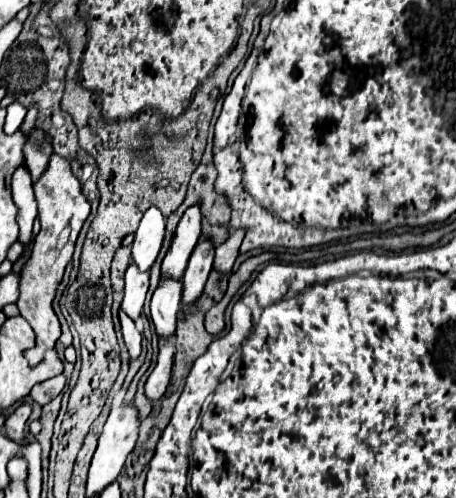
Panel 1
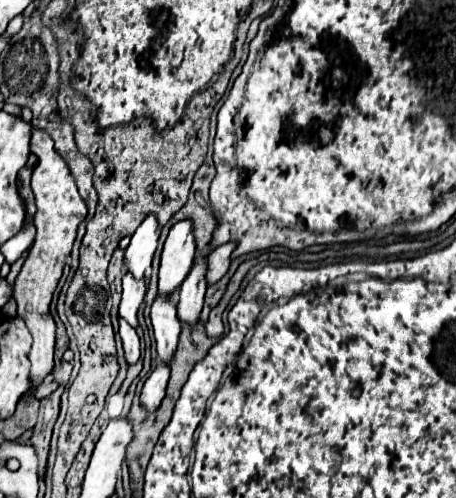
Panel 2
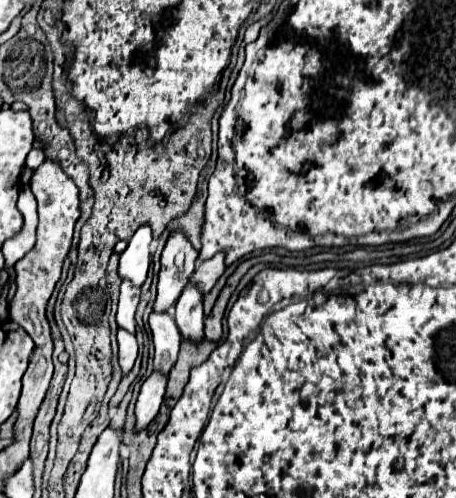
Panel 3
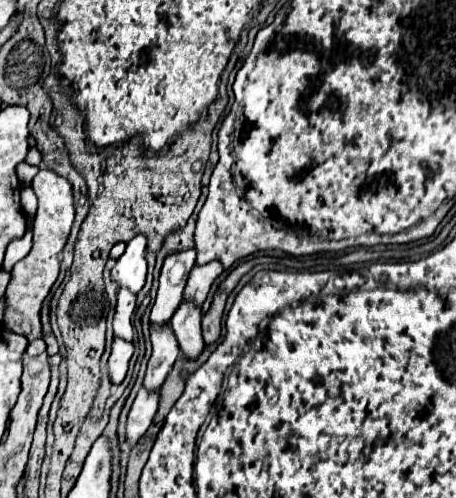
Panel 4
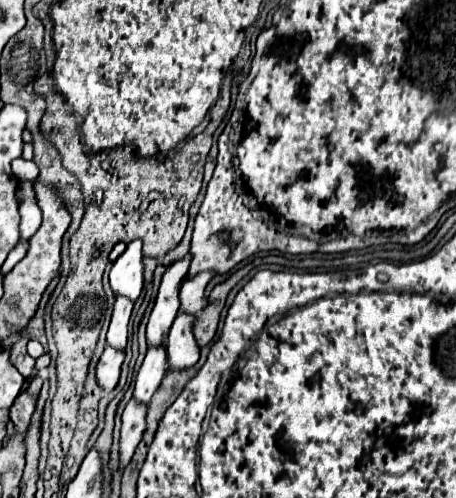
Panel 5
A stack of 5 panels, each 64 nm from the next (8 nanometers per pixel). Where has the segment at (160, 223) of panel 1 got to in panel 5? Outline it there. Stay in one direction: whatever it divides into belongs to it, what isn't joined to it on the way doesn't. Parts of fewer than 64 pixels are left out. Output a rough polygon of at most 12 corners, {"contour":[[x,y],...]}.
{"contour":[[134,240],[110,270],[114,296],[136,302],[142,284],[142,242]]}

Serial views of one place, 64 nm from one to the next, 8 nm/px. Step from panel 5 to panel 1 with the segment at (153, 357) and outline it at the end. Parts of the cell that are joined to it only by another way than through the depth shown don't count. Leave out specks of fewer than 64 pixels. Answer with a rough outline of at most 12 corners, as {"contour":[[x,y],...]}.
{"contour":[[160,280],[152,296],[158,338],[172,338],[182,282]]}

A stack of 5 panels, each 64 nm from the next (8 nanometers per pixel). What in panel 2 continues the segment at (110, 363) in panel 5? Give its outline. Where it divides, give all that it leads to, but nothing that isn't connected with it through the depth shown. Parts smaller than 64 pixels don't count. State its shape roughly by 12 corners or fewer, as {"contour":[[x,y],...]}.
{"contour":[[120,320],[124,360],[136,364],[140,340],[126,320]]}

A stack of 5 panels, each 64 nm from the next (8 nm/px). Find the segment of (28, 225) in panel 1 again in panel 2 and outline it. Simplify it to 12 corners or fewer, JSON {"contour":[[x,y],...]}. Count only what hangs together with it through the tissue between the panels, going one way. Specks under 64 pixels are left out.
{"contour":[[24,166],[18,174],[20,196],[28,202],[28,214],[34,216],[34,196],[30,190],[32,170]]}

